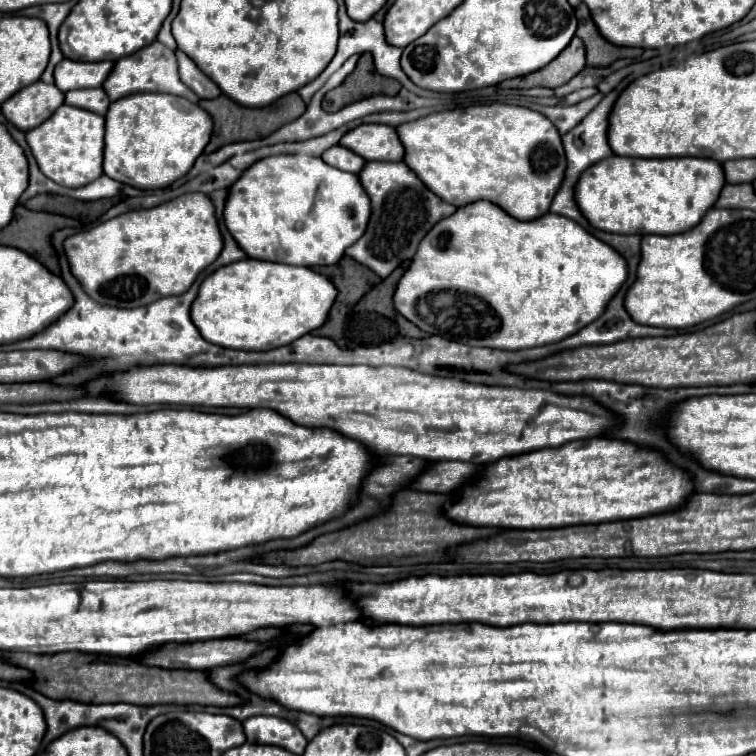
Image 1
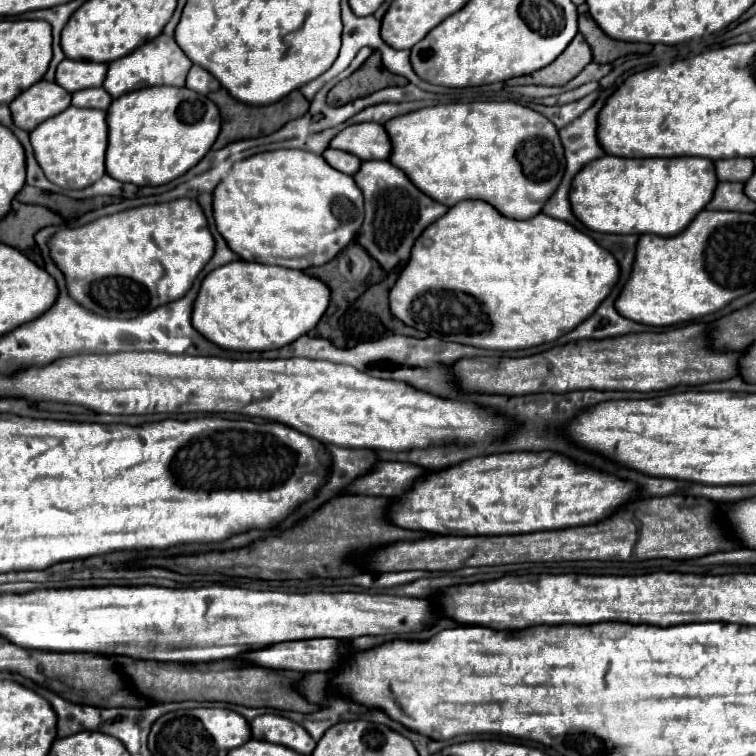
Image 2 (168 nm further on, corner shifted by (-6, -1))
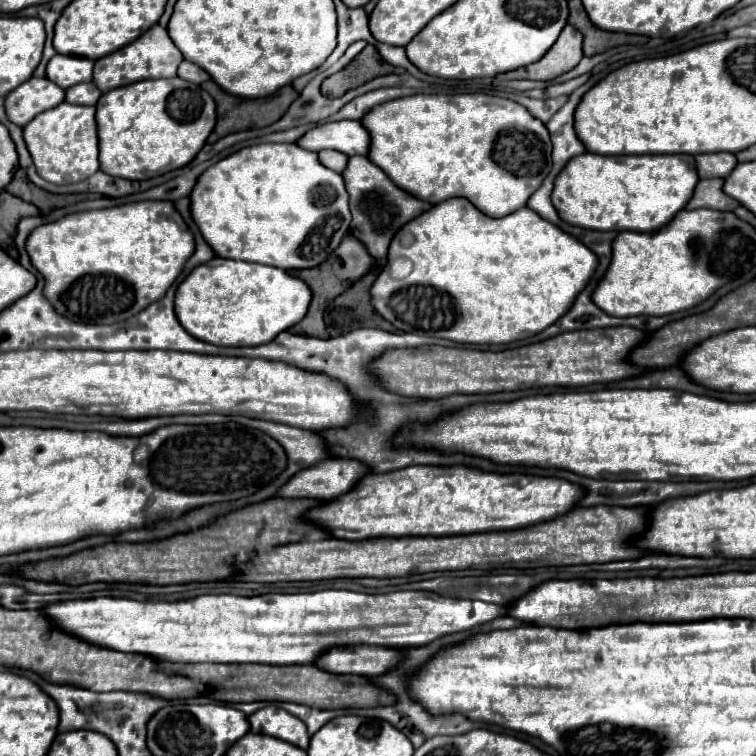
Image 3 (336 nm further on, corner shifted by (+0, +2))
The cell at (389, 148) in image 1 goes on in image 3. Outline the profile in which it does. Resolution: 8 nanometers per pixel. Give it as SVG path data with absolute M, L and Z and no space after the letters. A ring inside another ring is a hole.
M341 120L341 122L327 122L323 126L309 130L297 144L313 152L331 148L347 156L355 154L367 156L371 146L371 136L359 120Z

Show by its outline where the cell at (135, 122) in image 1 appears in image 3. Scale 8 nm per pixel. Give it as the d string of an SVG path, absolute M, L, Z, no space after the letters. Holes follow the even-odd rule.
M179 76L115 88L97 102L100 170L117 178L147 180L183 168L205 146L215 120L215 100Z

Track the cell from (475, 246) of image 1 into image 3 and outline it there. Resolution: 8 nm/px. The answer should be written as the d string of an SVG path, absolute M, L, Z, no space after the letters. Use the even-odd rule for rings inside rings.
M451 198L451 200L445 200L437 206L433 206L427 212L423 212L421 216L417 216L415 220L411 220L397 232L397 236L393 238L393 242L389 246L389 260L371 288L371 304L385 320L389 320L401 332L435 336L435 338L445 338L445 340L453 340L453 342L461 342L461 344L509 344L515 340L523 340L527 336L535 336L535 334L543 332L547 326L555 324L561 316L565 316L567 310L571 308L571 304L575 302L577 294L591 282L597 266L599 266L597 256L581 240L563 232L555 224L541 220L541 216L537 216L537 212L533 212L531 208L521 208L505 218L489 218L483 212L479 212L469 200Z

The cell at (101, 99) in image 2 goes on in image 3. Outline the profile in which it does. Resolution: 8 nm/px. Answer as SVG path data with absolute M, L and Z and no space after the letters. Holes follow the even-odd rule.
M93 82L75 84L65 94L67 94L65 100L71 102L71 104L97 104L97 100L101 98L101 92Z

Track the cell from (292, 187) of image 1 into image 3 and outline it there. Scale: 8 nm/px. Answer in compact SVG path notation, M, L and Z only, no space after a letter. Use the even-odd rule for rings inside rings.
M255 144L219 160L207 168L193 186L191 214L203 238L217 256L261 262L283 270L313 268L321 264L329 252L339 246L351 224L349 194L345 190L343 176L325 168L315 152L299 148L297 144ZM329 220L335 220L335 228L331 236L325 236L325 224Z

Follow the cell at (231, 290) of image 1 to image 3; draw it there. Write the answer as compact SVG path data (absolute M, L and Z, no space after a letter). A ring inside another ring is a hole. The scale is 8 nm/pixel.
M213 258L197 266L177 288L175 314L195 338L217 346L259 346L295 326L307 314L311 288L275 266Z

